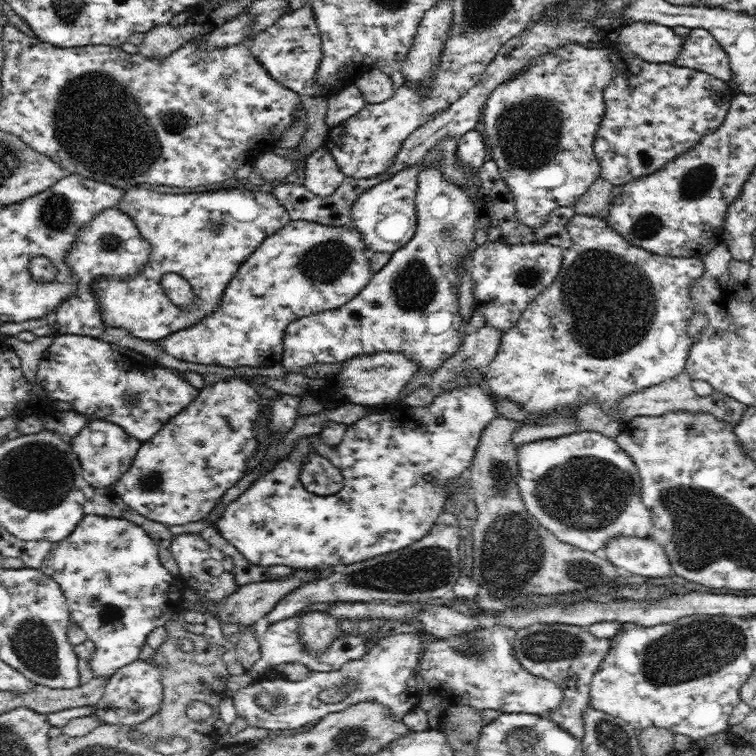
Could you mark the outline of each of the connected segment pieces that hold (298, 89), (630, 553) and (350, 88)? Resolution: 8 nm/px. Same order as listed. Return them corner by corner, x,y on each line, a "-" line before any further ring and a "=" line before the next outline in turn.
310,4
298,10
288,8
275,24
262,32
249,46
250,52
264,65
268,74
286,88
301,96
322,96
324,87
316,83
316,72
322,58
321,31
=
614,537
604,547
604,554
614,566
640,576
674,574
664,549
652,537
=
350,84
336,94
328,96
327,101
325,123
329,128
348,120
360,112
360,109
363,109
366,104
362,91
355,84

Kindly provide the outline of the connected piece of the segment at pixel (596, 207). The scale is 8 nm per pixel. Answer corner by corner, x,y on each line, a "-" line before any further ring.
598,177
590,188
576,201
572,207
575,214
595,216
611,204
612,196
616,192
616,186
609,183
604,177

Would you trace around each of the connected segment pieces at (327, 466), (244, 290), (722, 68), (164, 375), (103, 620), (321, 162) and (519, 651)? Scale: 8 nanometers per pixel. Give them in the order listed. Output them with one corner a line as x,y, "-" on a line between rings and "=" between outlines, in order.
312,452
302,462
300,480
310,492
314,492
318,496
336,494
343,487
341,470
317,452
=
290,220
286,226
280,228
272,236
264,239
261,245
240,265
236,274
232,277
232,280
228,283
226,290
221,298
219,307
206,315
198,323
194,323
188,328
173,332
166,338
155,341
155,344
161,346
170,356
175,356
178,360
185,360
186,362
196,362
196,364
214,364
220,367
227,367
230,369
237,369
239,367
252,367
252,368
266,368
268,366
276,366
281,364
283,355
282,337
284,329
287,324
293,322
293,320
302,318
303,316
311,315
315,312
331,311
332,309
342,307
348,301
351,301
361,290
368,284
368,281
372,278
374,272
369,267
370,254
366,248
363,238
360,233
352,226
344,229
342,226
324,226
316,222
308,222
306,220
=
702,28
690,30
690,34
683,38
676,58
668,64
686,70
705,72
725,81
733,76
727,52
709,31
=
66,334
55,337
53,343
43,352
43,357
39,360
38,374
36,378
37,383
42,384
42,387
47,392
47,396
50,396
49,399
52,402
65,401
72,405
72,410
74,412
80,412
80,414
86,418
88,418
88,416
94,416
94,419
96,420
108,420
108,422
117,424
118,426
124,428
125,432
129,436
132,436
143,443
144,441
150,440
156,436
164,424
170,421
174,416
177,416
180,412
183,412
197,398
200,390
188,384
188,382
181,375
181,372
176,372
176,370
162,367
161,364
158,364
148,356
144,356
143,354
131,350
130,348
125,348
118,346
117,344
112,344
108,341
100,340
98,337
=
85,515
65,538
52,543
39,569
50,575
59,585
70,611
69,619
86,634
95,646
90,660
94,676
110,678
119,668
139,660
148,634
165,622
183,605
178,579
160,562
159,549
142,527
120,518
=
324,145
314,150
304,165
306,174
303,185
318,196
331,195
346,178
332,153
=
534,623
515,631
513,648
515,657
528,672
551,680
562,689
563,699
559,707
549,714
549,718
581,740
585,725
583,712
590,705
591,680
602,660
610,652
611,639
596,638
587,631
587,627
578,625

